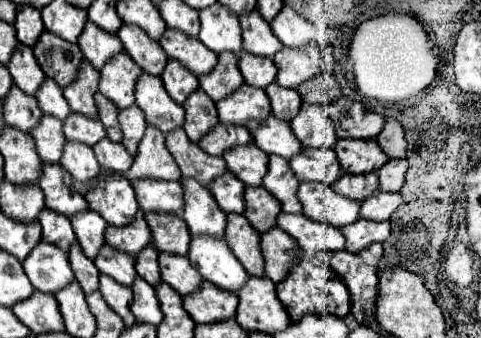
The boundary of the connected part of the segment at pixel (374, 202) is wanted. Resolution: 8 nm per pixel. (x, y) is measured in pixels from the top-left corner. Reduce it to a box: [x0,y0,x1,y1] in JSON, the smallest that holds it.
[360,192,402,222]

